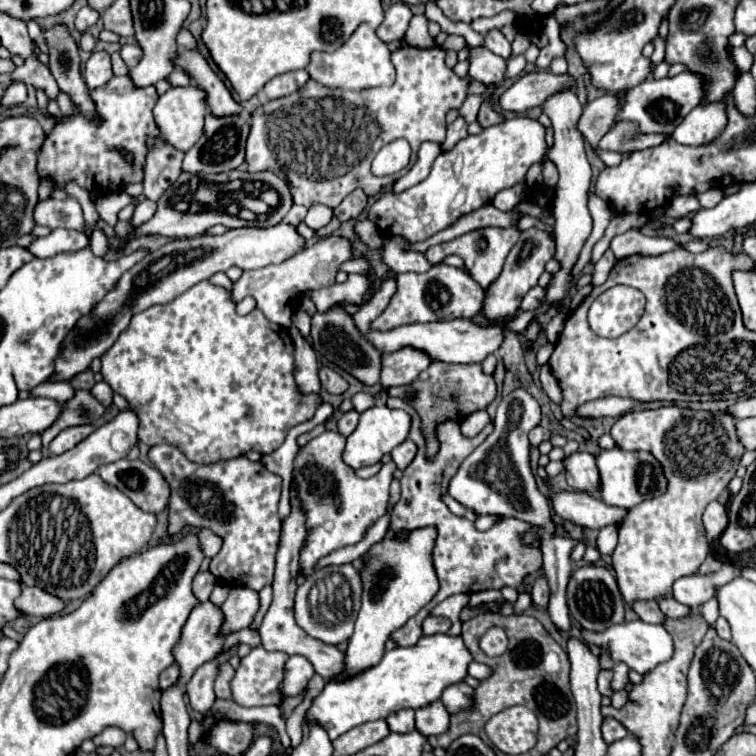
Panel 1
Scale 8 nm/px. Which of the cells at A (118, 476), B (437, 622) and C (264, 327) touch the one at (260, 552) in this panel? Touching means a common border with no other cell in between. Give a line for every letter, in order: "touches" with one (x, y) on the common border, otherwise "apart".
A: touches (164, 479)
B: apart
C: touches (192, 460)

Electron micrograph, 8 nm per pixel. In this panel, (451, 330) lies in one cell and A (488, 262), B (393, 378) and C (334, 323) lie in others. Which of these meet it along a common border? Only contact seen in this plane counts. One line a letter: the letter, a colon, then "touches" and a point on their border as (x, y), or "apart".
A: apart
B: touches (411, 348)
C: touches (365, 336)

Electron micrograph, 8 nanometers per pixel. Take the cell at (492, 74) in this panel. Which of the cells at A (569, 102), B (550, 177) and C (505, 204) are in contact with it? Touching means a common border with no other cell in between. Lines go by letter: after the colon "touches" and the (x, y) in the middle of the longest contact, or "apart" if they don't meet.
A: apart
B: apart
C: apart

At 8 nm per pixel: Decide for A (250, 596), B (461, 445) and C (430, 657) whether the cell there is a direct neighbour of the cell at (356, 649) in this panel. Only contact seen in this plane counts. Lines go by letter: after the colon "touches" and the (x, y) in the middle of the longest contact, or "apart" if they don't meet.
A: apart
B: touches (432, 567)
C: touches (361, 671)

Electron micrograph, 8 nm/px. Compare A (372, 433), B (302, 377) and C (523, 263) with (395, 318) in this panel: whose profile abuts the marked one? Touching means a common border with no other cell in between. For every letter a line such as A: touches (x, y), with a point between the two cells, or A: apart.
A: apart
B: apart
C: touches (483, 299)

